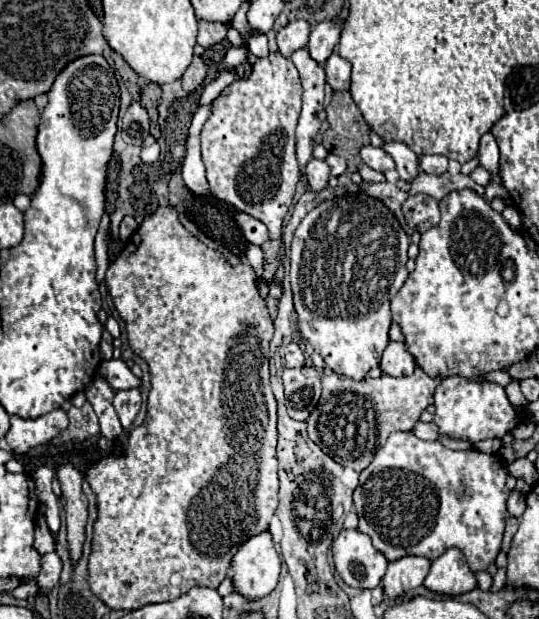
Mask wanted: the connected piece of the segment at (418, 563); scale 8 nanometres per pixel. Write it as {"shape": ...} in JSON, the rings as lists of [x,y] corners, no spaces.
{"shape":[[[408,555],[408,557],[392,561],[382,579],[384,593],[390,599],[394,599],[394,597],[400,597],[400,595],[420,587],[430,571],[430,565],[432,565],[430,559],[416,557],[416,555]]]}

